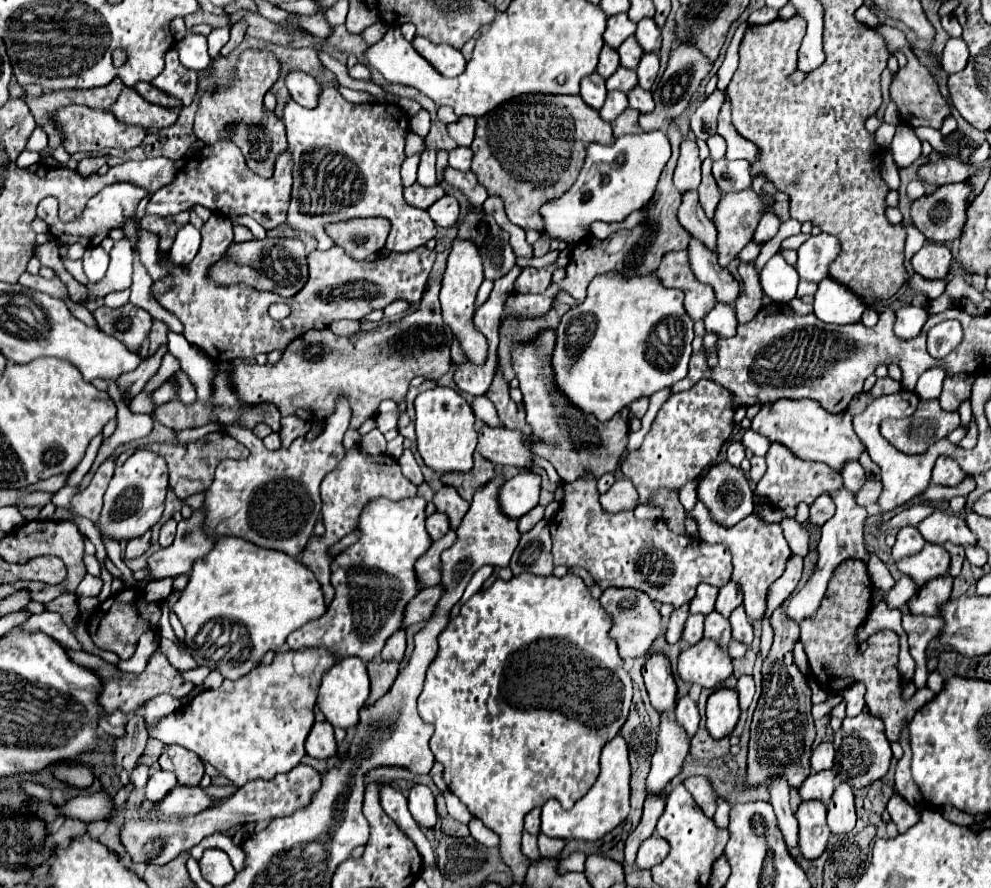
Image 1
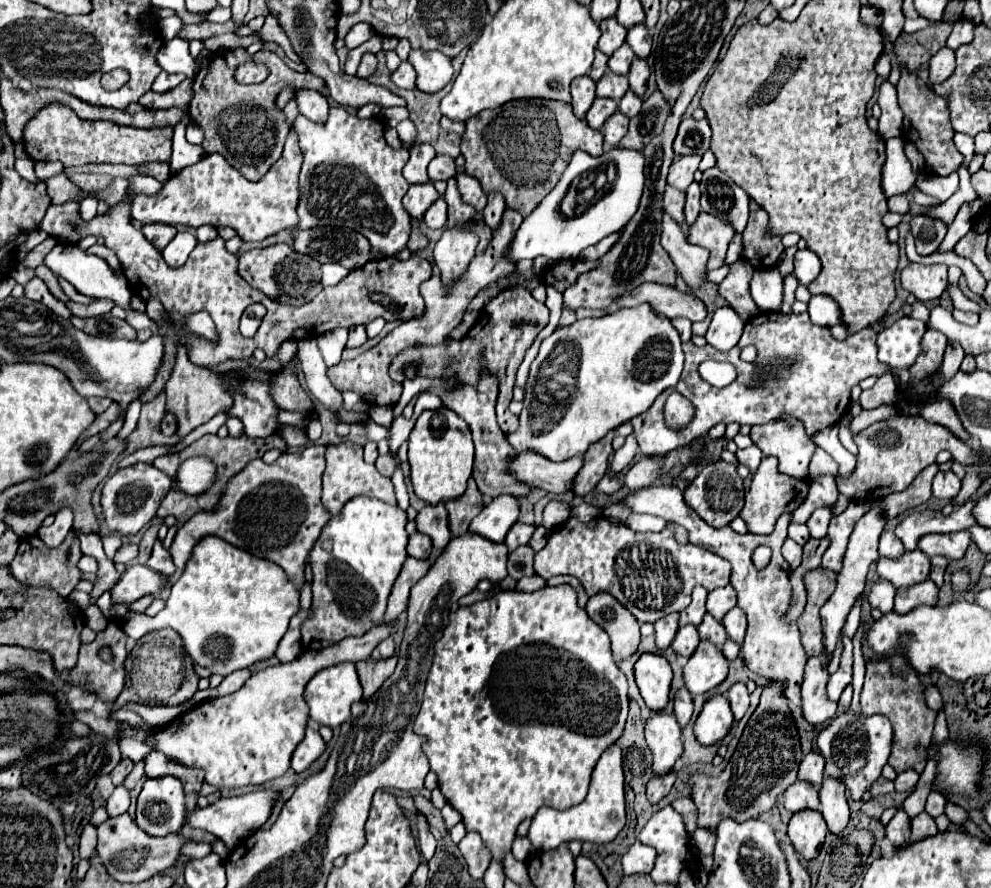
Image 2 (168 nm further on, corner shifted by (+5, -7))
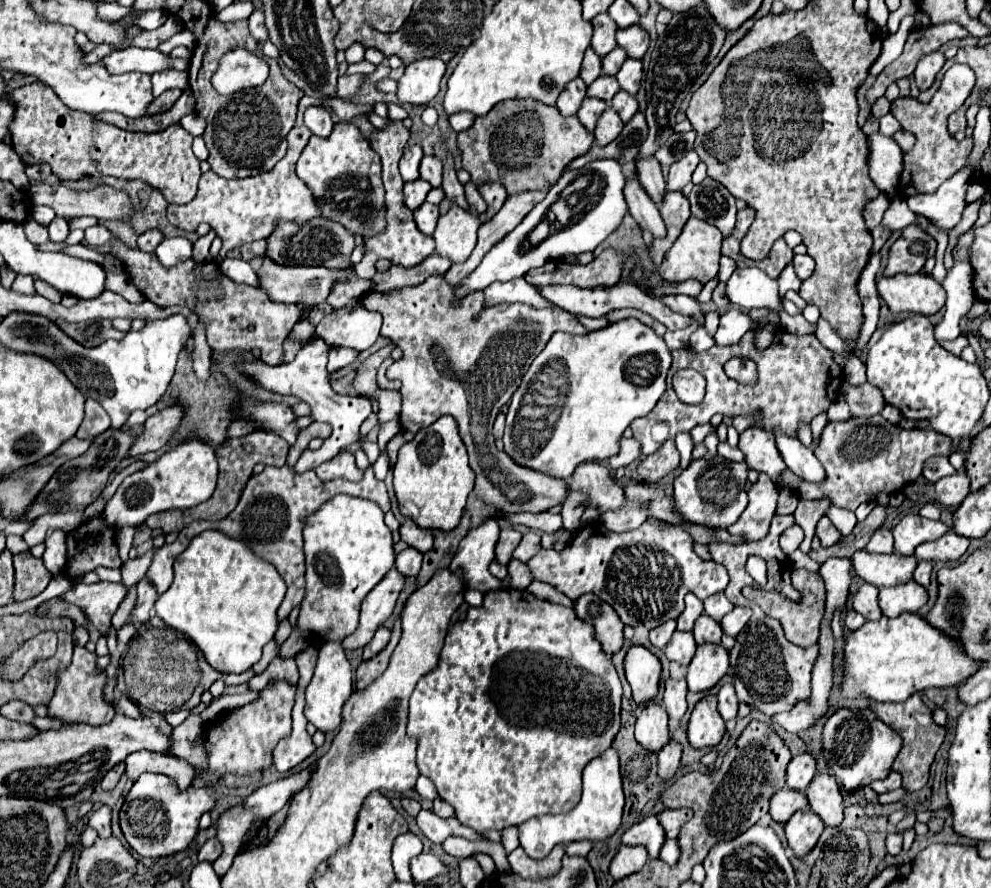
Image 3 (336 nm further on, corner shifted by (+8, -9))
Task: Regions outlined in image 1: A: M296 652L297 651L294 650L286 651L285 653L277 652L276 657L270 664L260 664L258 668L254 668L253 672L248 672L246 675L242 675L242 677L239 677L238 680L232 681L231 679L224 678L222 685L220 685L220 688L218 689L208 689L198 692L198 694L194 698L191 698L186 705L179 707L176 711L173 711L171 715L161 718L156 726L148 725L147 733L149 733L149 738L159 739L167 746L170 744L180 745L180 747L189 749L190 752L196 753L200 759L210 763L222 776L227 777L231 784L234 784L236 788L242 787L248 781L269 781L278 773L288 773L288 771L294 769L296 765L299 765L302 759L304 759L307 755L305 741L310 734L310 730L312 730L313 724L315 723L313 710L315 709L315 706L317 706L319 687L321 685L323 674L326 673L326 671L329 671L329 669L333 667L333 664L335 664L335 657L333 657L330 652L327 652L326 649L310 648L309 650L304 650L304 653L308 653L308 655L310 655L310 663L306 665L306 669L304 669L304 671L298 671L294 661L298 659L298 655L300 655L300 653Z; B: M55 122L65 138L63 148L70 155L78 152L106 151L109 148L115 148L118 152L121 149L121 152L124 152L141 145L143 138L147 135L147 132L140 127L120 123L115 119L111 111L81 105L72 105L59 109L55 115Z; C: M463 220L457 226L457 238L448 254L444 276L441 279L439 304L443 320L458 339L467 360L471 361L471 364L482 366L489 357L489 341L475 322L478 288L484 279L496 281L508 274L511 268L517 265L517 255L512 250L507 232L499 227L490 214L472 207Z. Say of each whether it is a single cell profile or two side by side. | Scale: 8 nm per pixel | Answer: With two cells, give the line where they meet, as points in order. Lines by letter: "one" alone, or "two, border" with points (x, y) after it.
A: one
B: one
C: two, border (457, 238), (470, 240), (475, 245), (481, 258), (482, 272), (485, 278)

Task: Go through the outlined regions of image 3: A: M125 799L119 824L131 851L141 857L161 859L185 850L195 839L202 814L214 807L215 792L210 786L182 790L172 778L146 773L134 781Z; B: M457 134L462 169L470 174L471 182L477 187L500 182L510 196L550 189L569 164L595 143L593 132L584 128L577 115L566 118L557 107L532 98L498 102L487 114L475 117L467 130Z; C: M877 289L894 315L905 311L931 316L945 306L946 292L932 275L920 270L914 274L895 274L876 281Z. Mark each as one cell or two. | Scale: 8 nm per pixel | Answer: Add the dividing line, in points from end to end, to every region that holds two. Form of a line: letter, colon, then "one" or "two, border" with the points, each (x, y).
A: one
B: one
C: one

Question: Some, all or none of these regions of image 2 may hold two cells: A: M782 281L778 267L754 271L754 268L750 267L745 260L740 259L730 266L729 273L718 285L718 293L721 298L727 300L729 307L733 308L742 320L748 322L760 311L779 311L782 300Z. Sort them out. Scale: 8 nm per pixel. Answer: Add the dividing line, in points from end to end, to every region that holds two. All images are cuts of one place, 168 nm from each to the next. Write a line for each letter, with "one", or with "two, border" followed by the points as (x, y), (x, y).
A: two, border (754, 271), (749, 282), (749, 292), (752, 300), (760, 310)

